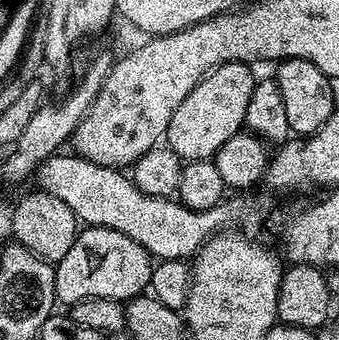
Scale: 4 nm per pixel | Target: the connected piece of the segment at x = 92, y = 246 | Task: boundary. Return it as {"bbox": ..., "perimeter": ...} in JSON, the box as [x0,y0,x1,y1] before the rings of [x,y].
{"bbox":[54,227,154,305],"perimeter":[[[83,227],[68,254],[54,264],[54,295],[63,305],[80,302],[85,296],[129,302],[149,289],[154,269],[150,253],[120,230]]]}

